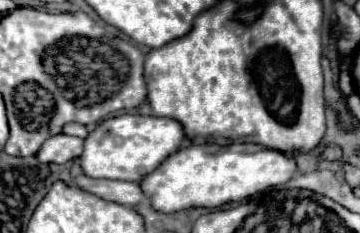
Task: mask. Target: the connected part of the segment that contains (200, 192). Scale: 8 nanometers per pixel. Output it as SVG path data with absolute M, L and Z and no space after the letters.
M251 143L231 145L189 145L167 157L153 173L143 177L141 189L157 213L177 213L191 207L223 207L255 197L269 187L287 183L295 173L295 159L289 153L257 147Z

